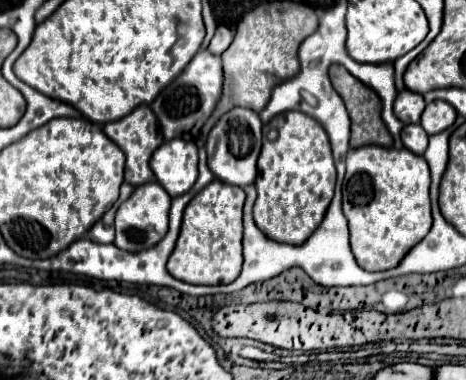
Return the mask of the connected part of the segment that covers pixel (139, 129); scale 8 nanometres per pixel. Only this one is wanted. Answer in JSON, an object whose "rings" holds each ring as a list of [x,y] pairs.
{"rings":[[[139,106],[129,116],[105,124],[103,130],[127,156],[125,182],[129,182],[133,186],[141,186],[143,182],[151,182],[153,180],[153,172],[149,168],[149,160],[151,160],[153,152],[163,144],[163,134],[161,134],[159,122],[155,120],[155,114],[151,112],[151,108],[149,106]]]}

